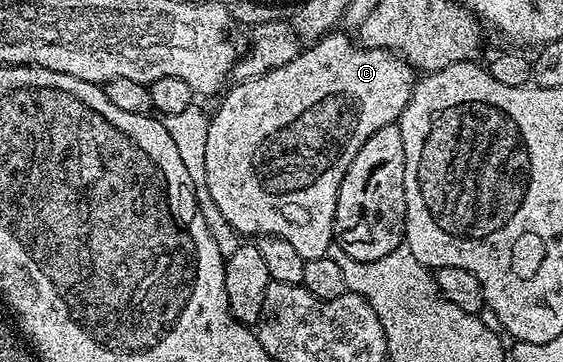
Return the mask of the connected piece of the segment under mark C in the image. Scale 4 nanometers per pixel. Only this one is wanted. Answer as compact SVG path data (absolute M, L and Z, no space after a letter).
M331 33L321 39L311 42L307 49L299 50L298 56L288 65L280 65L280 69L272 69L255 79L244 79L235 82L221 96L222 104L218 112L209 116L208 141L205 148L205 172L207 173L208 191L216 201L220 213L224 215L231 229L242 237L278 236L288 241L300 253L304 260L324 257L330 243L334 242L334 218L336 217L336 197L340 189L340 181L344 181L344 173L348 173L348 165L352 165L352 157L360 153L360 145L376 133L376 129L384 129L384 125L397 123L402 117L402 110L408 105L411 90L416 82L415 68L400 55L393 51L363 47L353 38L346 35Z

